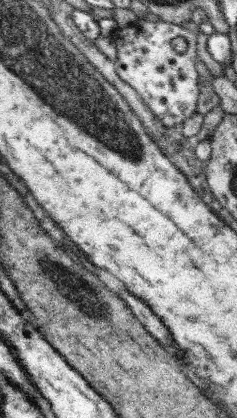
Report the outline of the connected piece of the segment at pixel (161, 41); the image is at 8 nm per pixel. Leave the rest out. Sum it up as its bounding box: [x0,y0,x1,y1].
[110,19,199,127]

